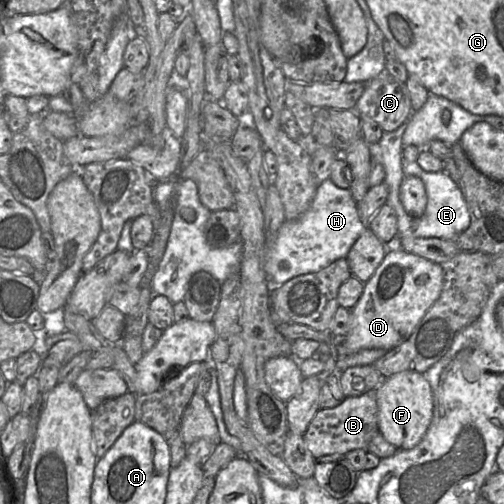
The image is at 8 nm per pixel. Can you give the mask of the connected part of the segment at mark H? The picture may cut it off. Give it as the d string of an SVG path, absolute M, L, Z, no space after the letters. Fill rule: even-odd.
M328 178L318 186L310 208L299 218L286 220L267 242L263 271L273 287L279 287L294 277L318 272L334 261L346 258L365 229L367 225L360 220L350 190L339 188Z

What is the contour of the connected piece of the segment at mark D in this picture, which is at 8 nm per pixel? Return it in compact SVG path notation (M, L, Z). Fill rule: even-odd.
M405 250L386 252L374 275L365 283L364 291L351 309L351 328L343 341L336 346L336 359L327 363L313 358L299 361L304 378L334 369L339 357L354 354L362 349L391 350L405 342L417 324L439 298L444 282L441 264L434 263Z

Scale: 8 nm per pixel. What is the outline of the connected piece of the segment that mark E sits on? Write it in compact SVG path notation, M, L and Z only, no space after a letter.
M402 157L402 169L404 176L419 177L425 185L427 194L426 209L420 217L408 215L400 201L398 212L402 229L405 227L412 237L453 240L470 226L470 213L462 192L444 170L440 172L426 172L419 166L417 161L409 162L404 157Z

